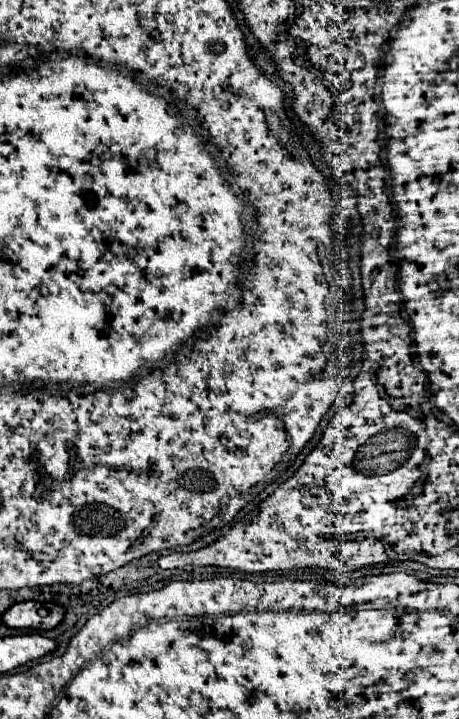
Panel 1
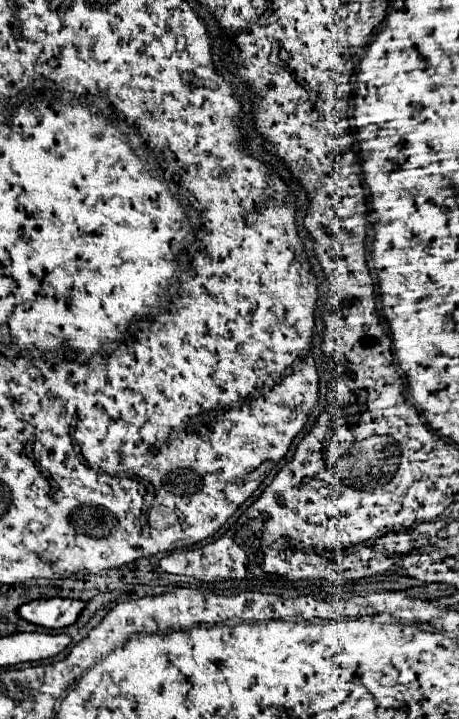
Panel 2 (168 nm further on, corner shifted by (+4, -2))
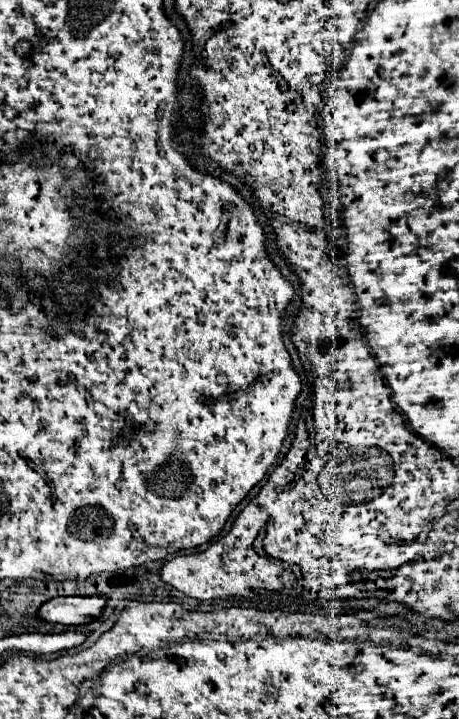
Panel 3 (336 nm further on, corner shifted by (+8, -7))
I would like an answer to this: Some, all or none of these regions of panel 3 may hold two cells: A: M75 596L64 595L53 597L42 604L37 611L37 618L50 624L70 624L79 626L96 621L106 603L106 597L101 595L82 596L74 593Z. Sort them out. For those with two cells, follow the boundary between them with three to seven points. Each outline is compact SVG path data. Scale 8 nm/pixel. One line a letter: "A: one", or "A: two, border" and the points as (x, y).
A: one

